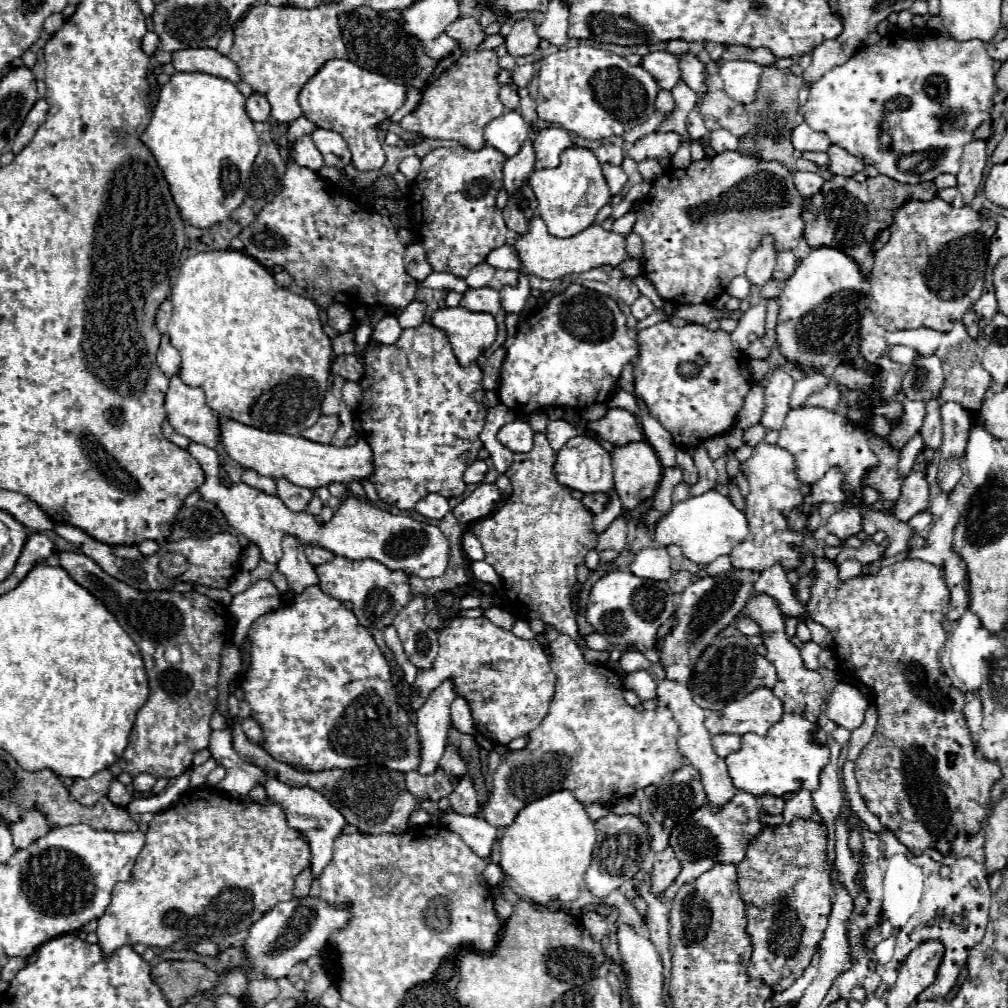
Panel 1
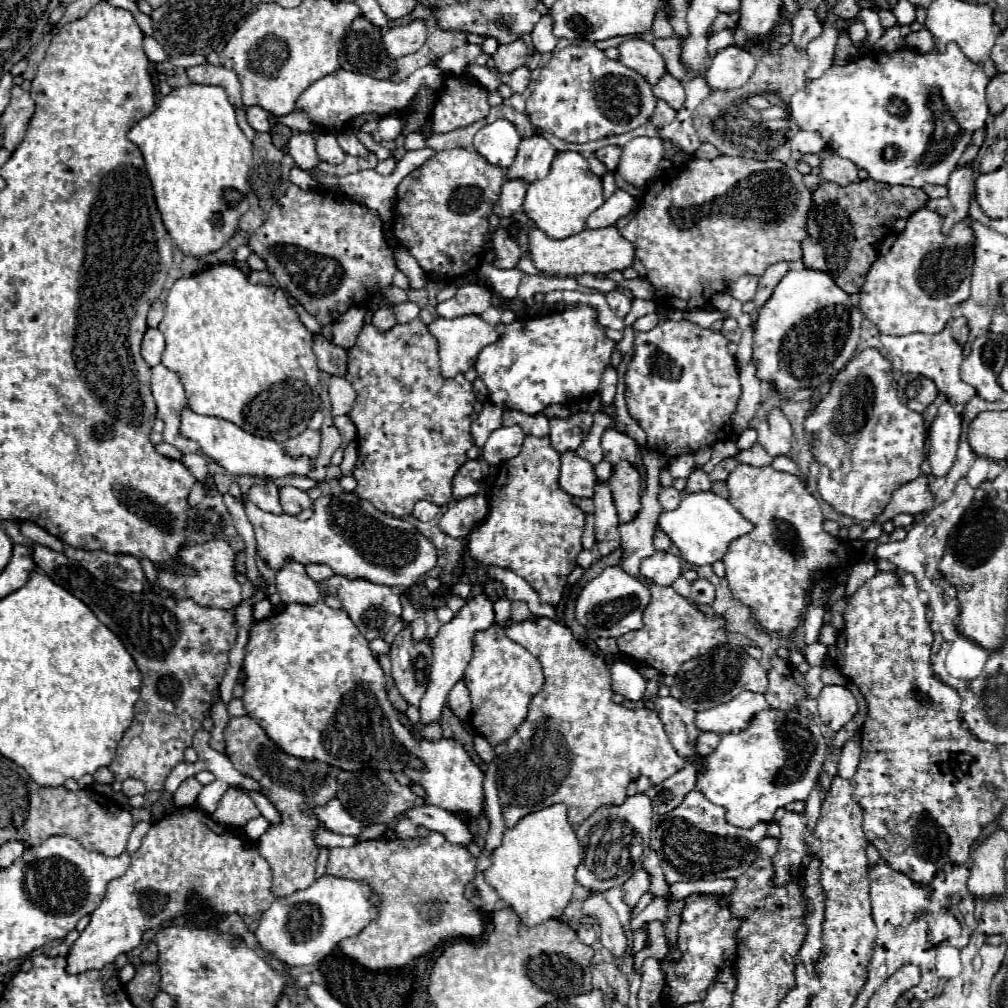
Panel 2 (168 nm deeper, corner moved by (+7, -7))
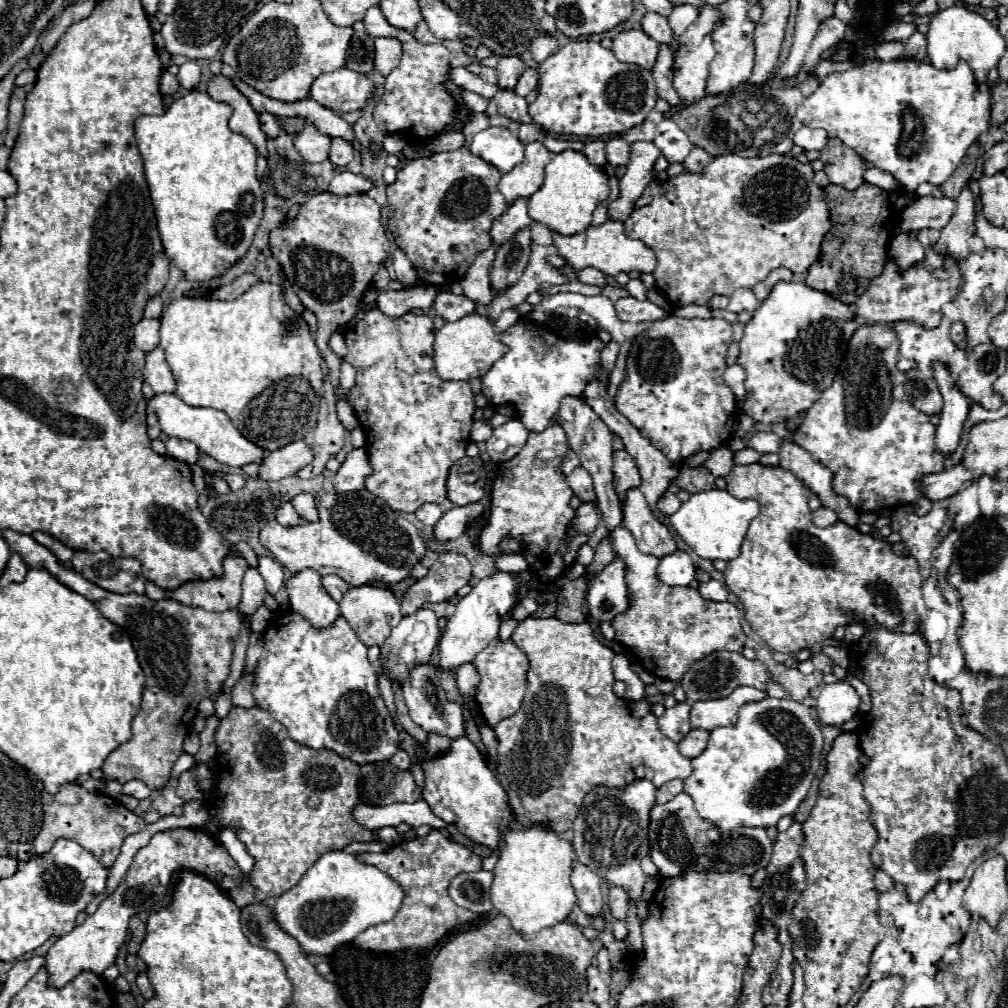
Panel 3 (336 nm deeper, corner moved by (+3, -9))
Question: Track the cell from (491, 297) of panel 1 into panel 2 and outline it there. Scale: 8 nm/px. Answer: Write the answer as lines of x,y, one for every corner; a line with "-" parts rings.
465,284
457,290
457,294
451,300
439,302
435,310
443,318
459,318
469,314
481,316
489,306
491,306
489,288
477,286
477,284

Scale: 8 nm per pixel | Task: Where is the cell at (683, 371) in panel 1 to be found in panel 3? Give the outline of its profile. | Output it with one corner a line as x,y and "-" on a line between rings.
671,314
653,322
649,330
639,334
631,344
627,356
629,368
625,368
625,380
615,394
615,406
623,416
629,418
641,436
653,442
655,448
661,450
673,464
681,464
681,460
699,454
701,450
717,450
727,444
731,436
731,426
735,420
735,394
723,380
723,372
727,368
725,354
731,342
733,330
727,320
687,320

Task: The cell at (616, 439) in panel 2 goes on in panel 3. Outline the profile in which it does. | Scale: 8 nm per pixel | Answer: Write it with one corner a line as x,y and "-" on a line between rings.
619,450
613,454
613,478
615,478
613,486
621,502
625,502
627,490
637,488
641,484
641,476
635,466
635,460
625,450

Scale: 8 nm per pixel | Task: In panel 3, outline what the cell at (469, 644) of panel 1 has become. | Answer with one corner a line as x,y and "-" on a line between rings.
493,640
493,644
477,654
475,666
481,674
481,684
477,686
475,698
489,726
497,726
505,716
513,716
513,712
521,708
521,700
525,694
525,672
529,668
529,662
525,660
525,654
513,644
513,640

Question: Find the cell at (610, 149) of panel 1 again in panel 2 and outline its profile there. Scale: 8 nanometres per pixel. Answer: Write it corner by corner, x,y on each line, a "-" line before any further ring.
603,146
595,152
597,160
601,160
611,172
617,168
619,164
619,158
621,158
621,148
619,146

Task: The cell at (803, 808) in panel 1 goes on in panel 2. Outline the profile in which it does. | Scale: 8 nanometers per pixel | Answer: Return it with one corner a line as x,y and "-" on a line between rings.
785,812
779,826
781,826
781,836
779,836
781,842
773,858
773,866
775,866
773,882
781,886
791,880
789,872
803,864
803,856
807,854
807,846
805,846
807,826
805,826
805,816
797,812

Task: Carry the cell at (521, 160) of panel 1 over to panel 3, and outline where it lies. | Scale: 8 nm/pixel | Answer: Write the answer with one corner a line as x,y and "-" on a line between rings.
523,198
521,200
515,200
507,208
507,212
493,222
493,228
489,232
491,242
495,246
501,246
507,240
511,240
519,230
527,228
529,224
531,224
531,218
527,214
527,200
523,200

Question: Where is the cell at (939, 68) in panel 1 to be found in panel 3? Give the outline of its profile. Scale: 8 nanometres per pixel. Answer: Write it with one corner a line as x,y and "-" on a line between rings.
871,60
863,66
829,74
815,94
799,104
797,118
809,128
823,128
829,136
841,138
843,144
853,148
865,162
893,174
907,192
915,192
923,182
939,186
953,174
967,148
981,132
989,130
989,106
989,88
975,82
975,76
965,62
955,70
937,70
929,62

